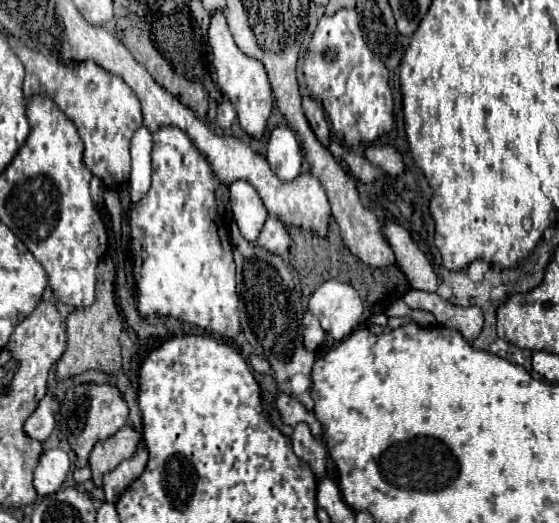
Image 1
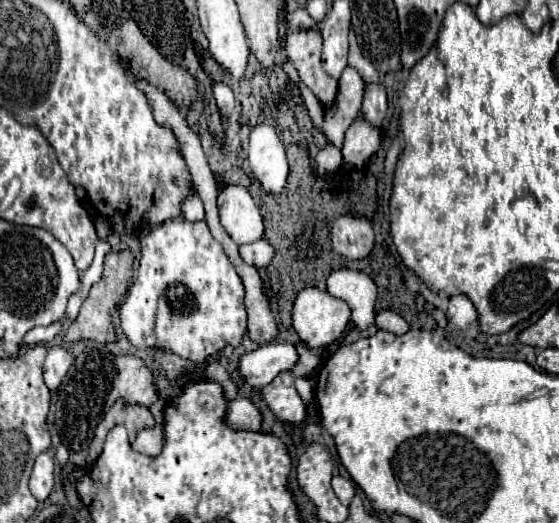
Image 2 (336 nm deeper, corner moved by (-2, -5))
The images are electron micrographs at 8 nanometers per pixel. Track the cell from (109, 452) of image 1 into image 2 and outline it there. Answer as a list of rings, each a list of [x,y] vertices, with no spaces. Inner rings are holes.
[[[118,400],[108,412],[106,416],[102,418],[102,422],[98,424],[98,430],[96,430],[96,436],[90,444],[90,454],[88,454],[88,468],[92,468],[102,452],[102,446],[104,446],[104,438],[106,434],[114,428],[114,426],[126,426],[128,430],[128,438],[130,442],[134,442],[136,434],[142,430],[142,428],[154,428],[156,420],[152,416],[152,412],[146,408],[146,406],[132,406],[132,404],[126,404],[122,400]]]

